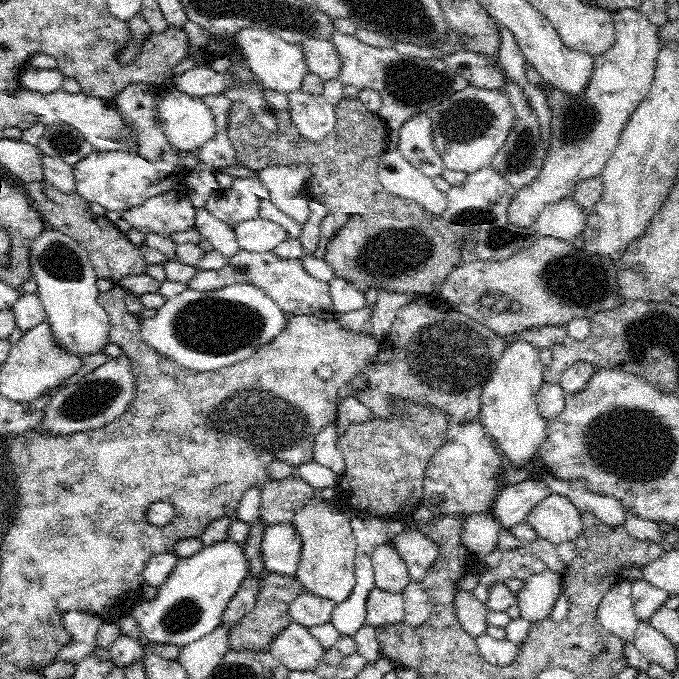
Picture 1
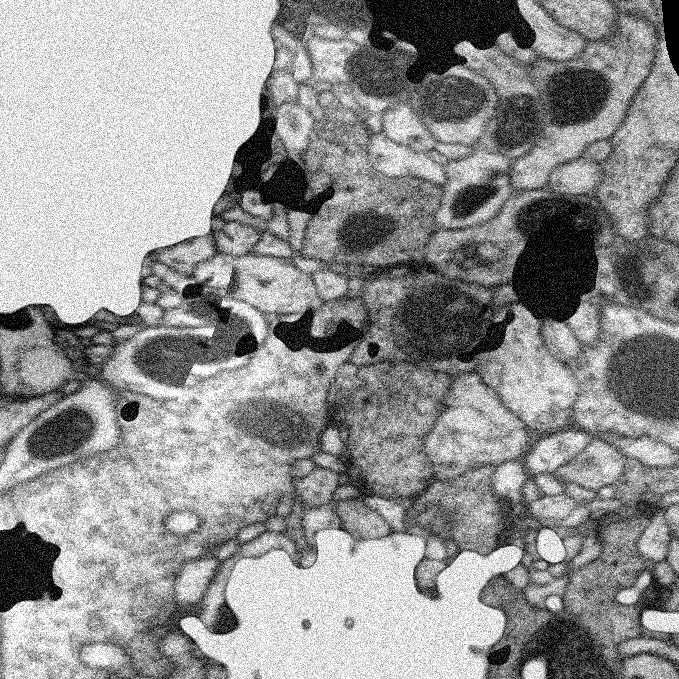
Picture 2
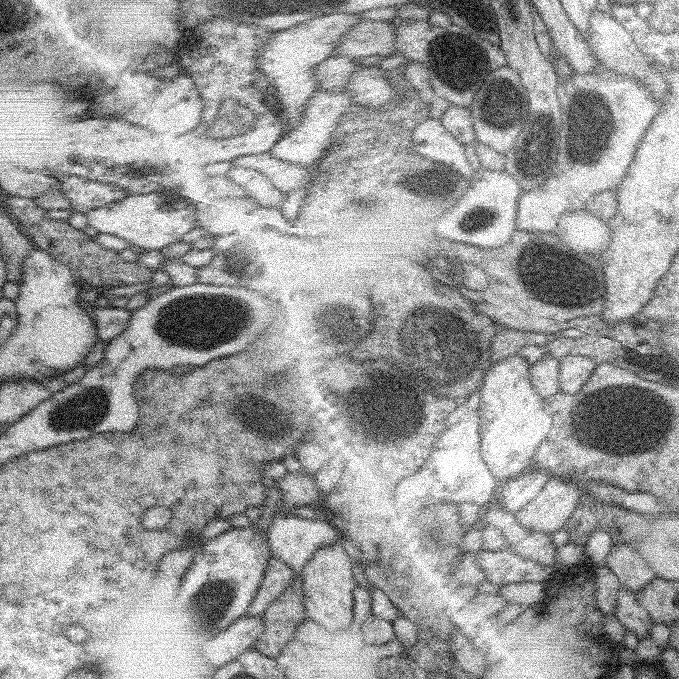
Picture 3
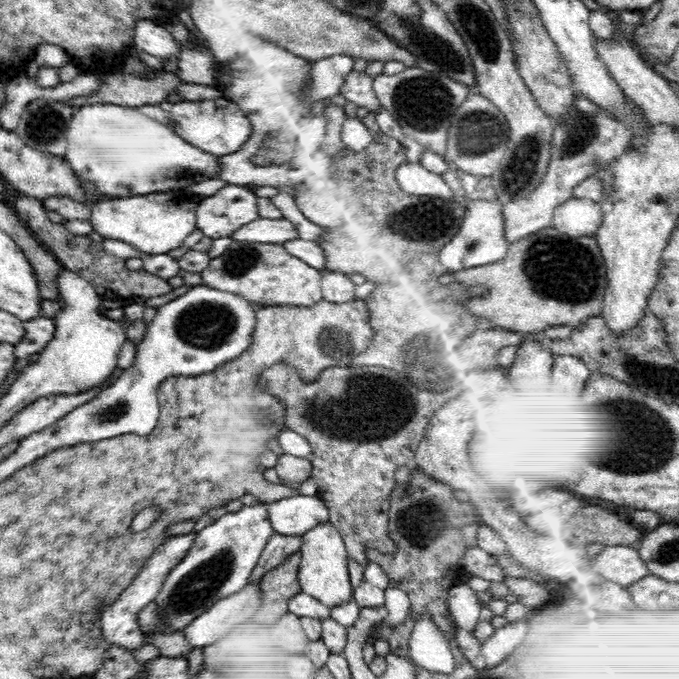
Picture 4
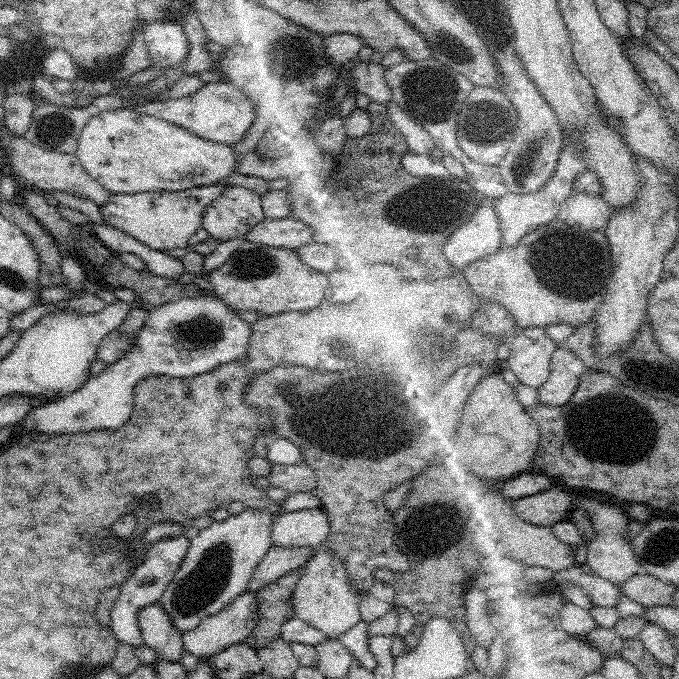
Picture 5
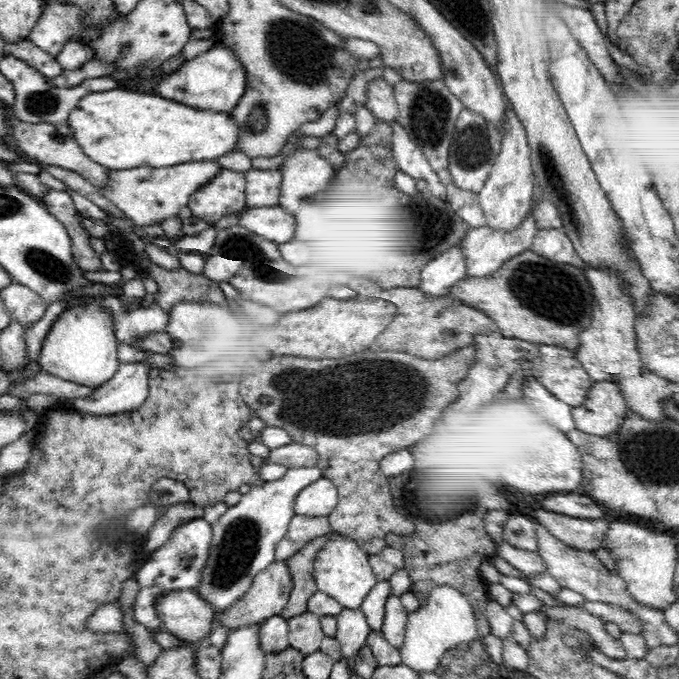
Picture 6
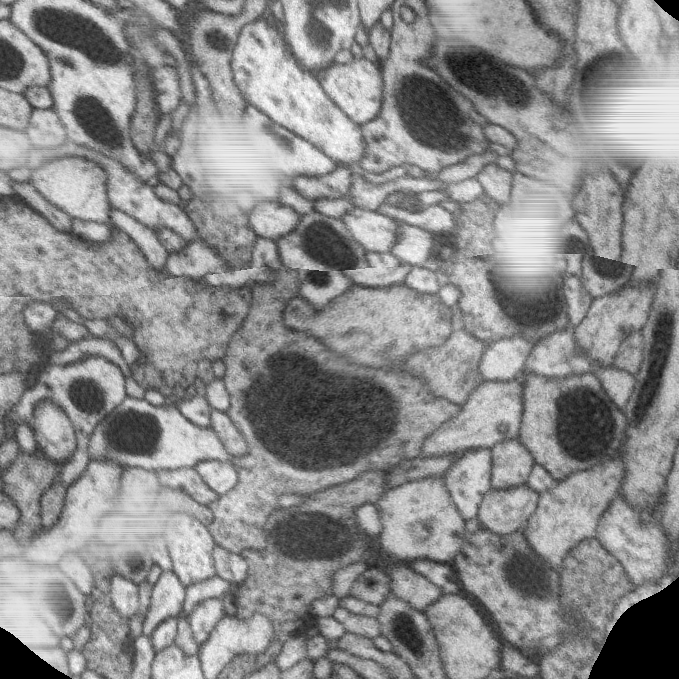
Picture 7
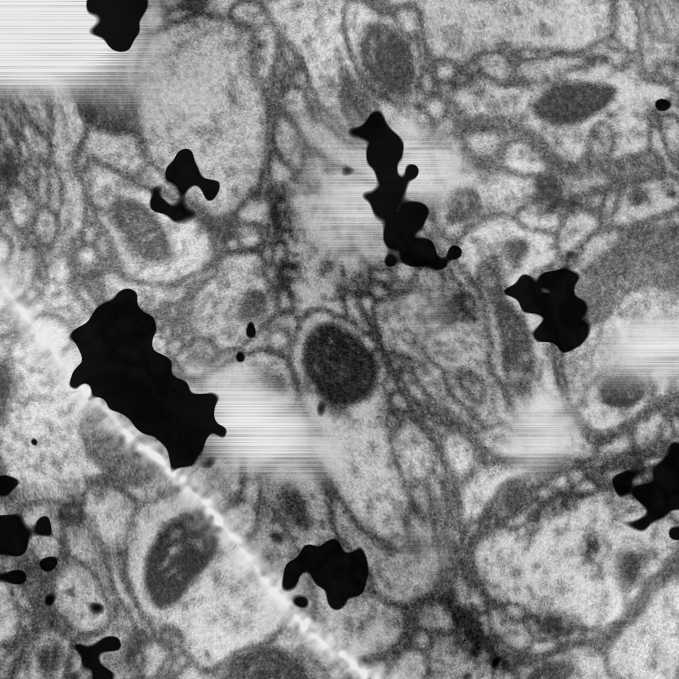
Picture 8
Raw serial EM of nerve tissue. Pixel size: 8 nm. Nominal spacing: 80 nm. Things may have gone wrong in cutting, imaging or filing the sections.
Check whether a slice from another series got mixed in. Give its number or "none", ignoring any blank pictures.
8

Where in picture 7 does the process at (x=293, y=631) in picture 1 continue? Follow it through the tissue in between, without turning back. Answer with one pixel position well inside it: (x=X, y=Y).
(x=132, y=560)

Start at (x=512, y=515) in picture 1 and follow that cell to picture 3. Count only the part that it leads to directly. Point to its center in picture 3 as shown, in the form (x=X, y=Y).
(x=517, y=494)

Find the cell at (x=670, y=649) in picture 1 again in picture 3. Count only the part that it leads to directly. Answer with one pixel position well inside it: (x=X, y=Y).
(x=635, y=618)

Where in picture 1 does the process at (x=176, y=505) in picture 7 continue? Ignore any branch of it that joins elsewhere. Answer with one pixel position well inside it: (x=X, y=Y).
(x=255, y=632)

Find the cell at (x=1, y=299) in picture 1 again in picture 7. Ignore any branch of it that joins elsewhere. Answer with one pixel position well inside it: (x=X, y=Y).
(x=46, y=132)

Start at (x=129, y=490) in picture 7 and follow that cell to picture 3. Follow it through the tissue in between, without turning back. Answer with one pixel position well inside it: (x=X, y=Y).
(x=241, y=637)

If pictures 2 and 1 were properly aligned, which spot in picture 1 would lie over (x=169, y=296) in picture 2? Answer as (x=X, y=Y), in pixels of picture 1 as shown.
(x=213, y=255)

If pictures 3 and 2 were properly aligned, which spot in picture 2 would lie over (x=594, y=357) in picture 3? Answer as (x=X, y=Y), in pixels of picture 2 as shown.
(x=599, y=302)

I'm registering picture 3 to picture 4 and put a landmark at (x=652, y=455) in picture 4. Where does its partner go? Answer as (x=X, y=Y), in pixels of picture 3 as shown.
(x=648, y=432)

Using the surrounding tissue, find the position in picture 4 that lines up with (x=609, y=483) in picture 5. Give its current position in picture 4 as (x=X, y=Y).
(x=622, y=489)

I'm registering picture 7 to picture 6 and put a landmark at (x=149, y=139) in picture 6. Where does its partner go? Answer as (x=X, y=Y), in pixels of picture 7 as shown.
(x=282, y=95)

